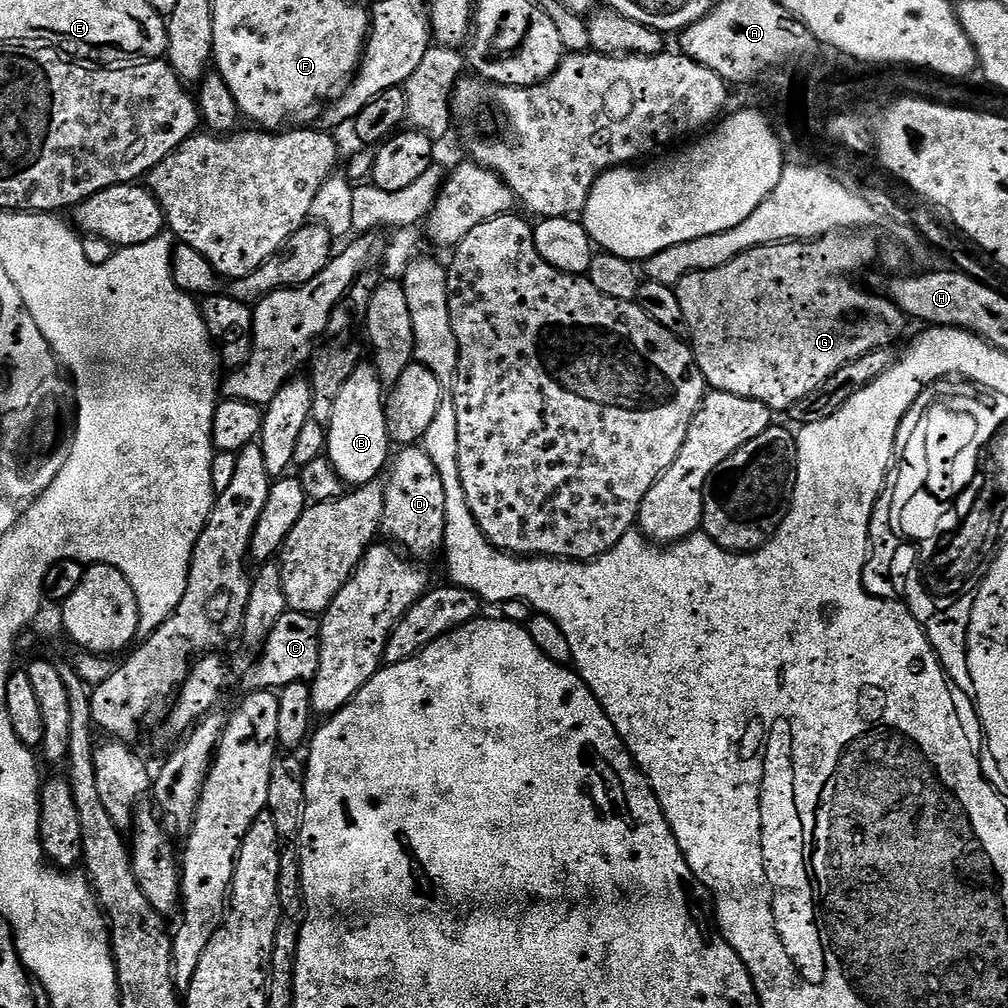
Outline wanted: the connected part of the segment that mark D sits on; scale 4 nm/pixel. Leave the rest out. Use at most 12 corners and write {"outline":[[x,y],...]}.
{"outline":[[404,446],[384,484],[380,532],[437,559],[446,493],[430,454]]}

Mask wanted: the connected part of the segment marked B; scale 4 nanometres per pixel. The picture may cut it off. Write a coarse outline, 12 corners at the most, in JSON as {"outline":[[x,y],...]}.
{"outline":[[360,363],[334,402],[328,461],[345,485],[390,460],[386,388]]}

